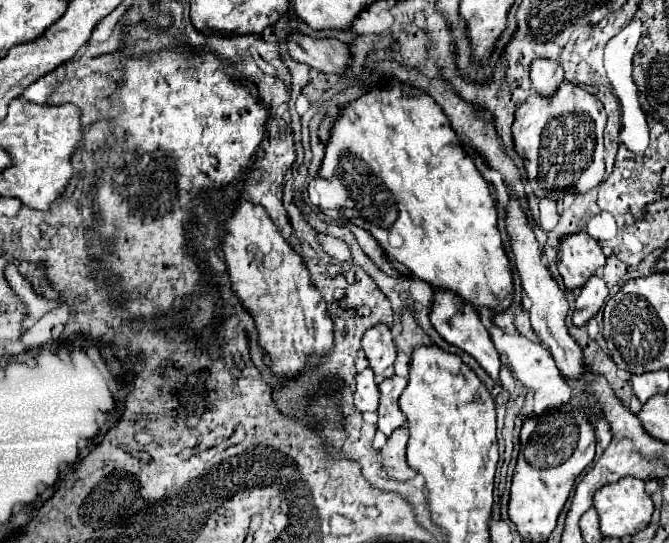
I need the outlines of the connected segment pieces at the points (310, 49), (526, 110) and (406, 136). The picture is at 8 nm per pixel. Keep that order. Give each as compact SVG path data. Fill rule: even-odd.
M289 34L287 52L295 62L303 62L325 74L343 72L351 64L347 44L337 38L311 38L305 34Z
M533 60L531 82L539 94L531 90L529 98L517 108L513 122L513 140L515 150L527 162L527 176L533 192L539 198L557 200L561 200L567 192L589 192L591 188L599 186L605 172L603 130L607 114L601 100L585 92L577 84L565 80L563 68L557 60Z
M387 84L383 88L373 88L365 96L345 104L331 126L325 158L317 178L311 180L311 194L317 196L317 206L329 218L345 218L367 230L379 242L379 246L389 256L405 264L411 274L427 284L445 284L445 288L433 288L433 304L429 314L433 328L449 344L471 354L493 380L499 380L499 354L473 306L487 306L493 312L503 312L511 304L511 266L497 230L497 210L489 194L489 184L479 174L475 162L467 156L467 150L451 128L445 112L427 92L413 86ZM389 232L403 236L401 248L389 246Z

